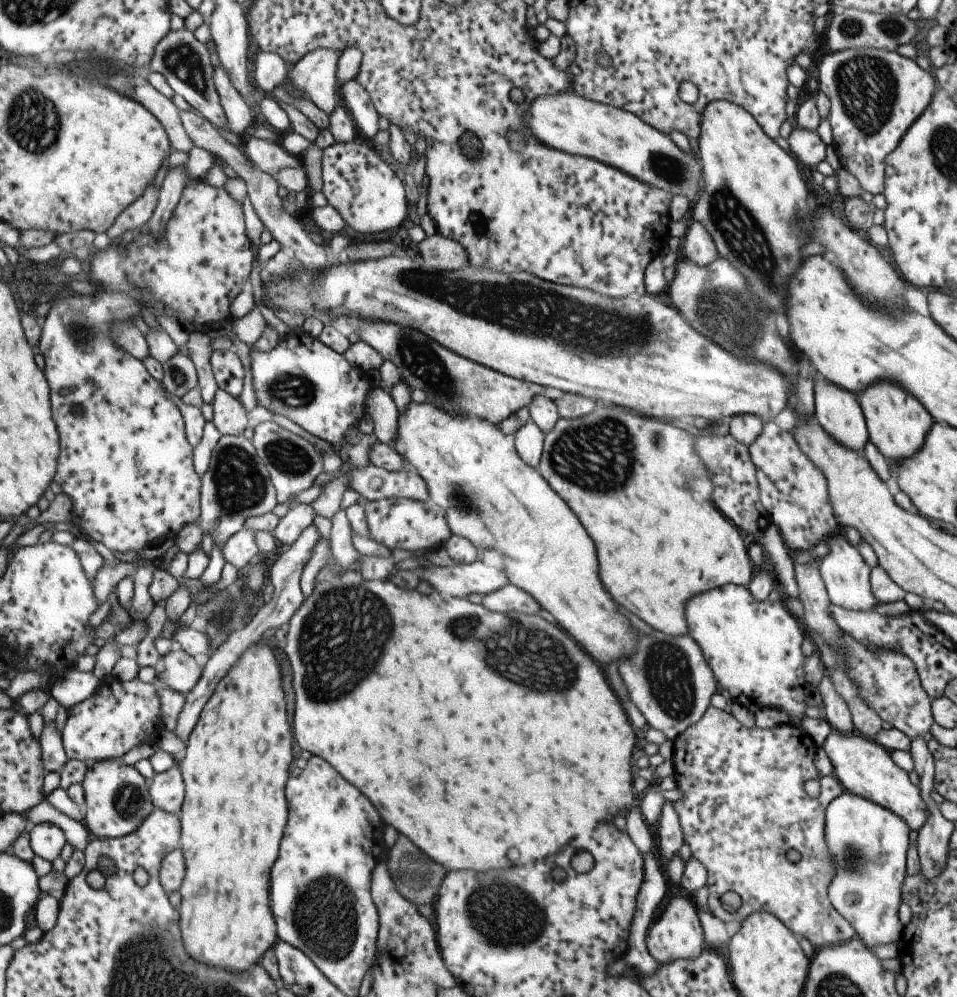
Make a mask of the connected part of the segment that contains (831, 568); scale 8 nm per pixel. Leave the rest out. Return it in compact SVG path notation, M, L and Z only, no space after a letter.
M837 530L829 535L823 543L827 546L827 553L819 558L818 571L828 596L828 602L845 610L871 611L873 606L879 602L871 594L868 579L870 568L859 555L859 551Z

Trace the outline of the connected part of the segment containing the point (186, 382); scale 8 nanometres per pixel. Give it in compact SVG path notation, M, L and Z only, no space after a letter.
M176 353L165 364L162 364L161 384L166 392L181 398L185 392L198 386L196 370L188 356Z

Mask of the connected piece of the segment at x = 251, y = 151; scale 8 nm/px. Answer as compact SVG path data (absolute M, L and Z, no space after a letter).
M250 136L244 139L242 152L261 172L272 177L284 168L301 168L300 157L289 154L279 142Z

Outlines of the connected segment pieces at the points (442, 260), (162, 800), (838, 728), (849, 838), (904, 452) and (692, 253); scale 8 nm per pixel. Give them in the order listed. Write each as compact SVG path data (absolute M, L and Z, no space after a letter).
M439 233L426 236L417 244L422 261L433 270L461 270L468 265L468 254L455 241L443 238Z
M177 764L165 772L154 773L148 788L154 808L171 814L179 814L184 799L184 784Z
M825 672L816 686L825 711L825 721L831 730L842 735L855 733L854 726L846 702L837 694L830 681L829 673Z
M844 790L825 807L823 836L828 858L834 867L826 888L827 898L867 948L897 943L902 935L904 926L897 917L897 909L906 877L906 852L910 844L907 840L908 831L907 824L895 813L849 791Z
M879 380L867 386L859 394L859 408L865 416L871 446L886 458L889 466L902 463L903 459L917 452L923 444L923 437L927 434L928 428L933 424L931 416L927 416L927 410L913 396L909 396L903 388L887 380Z
M693 221L686 227L683 238L683 257L698 265L705 266L718 256L714 242L706 228L699 221Z

